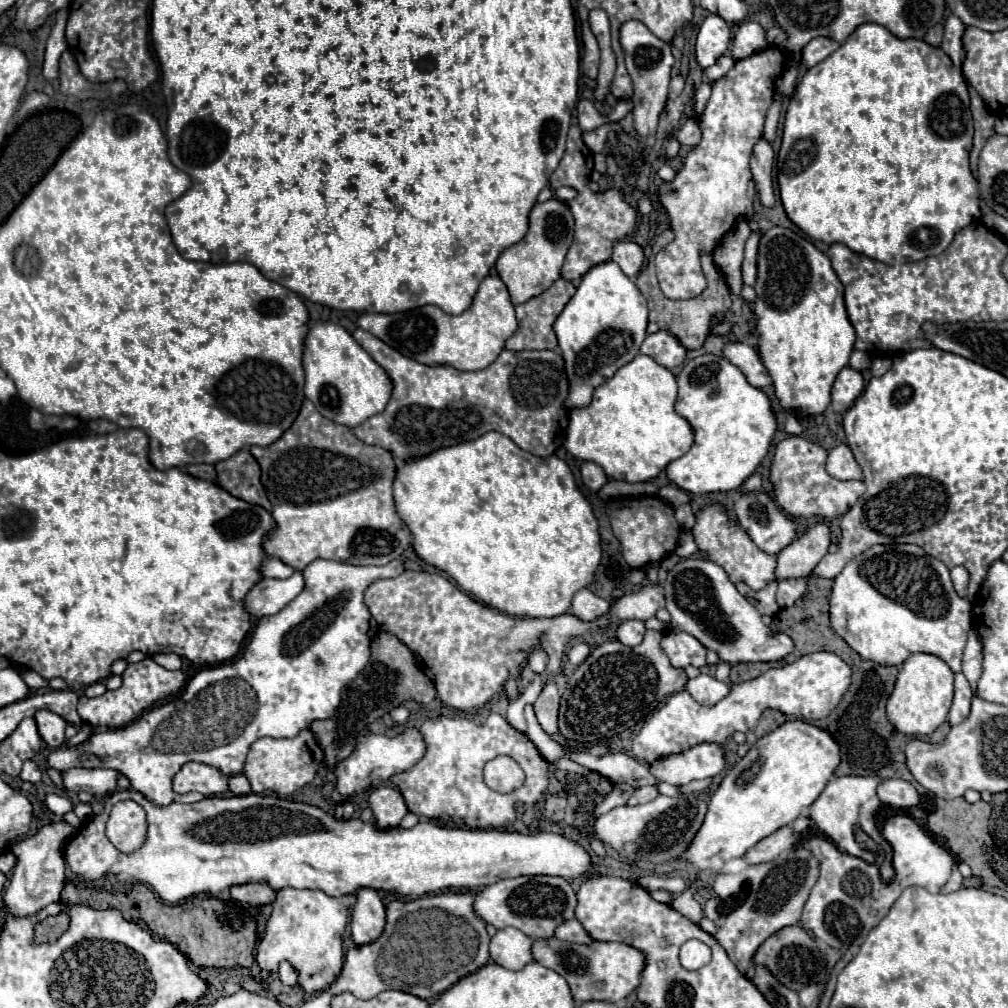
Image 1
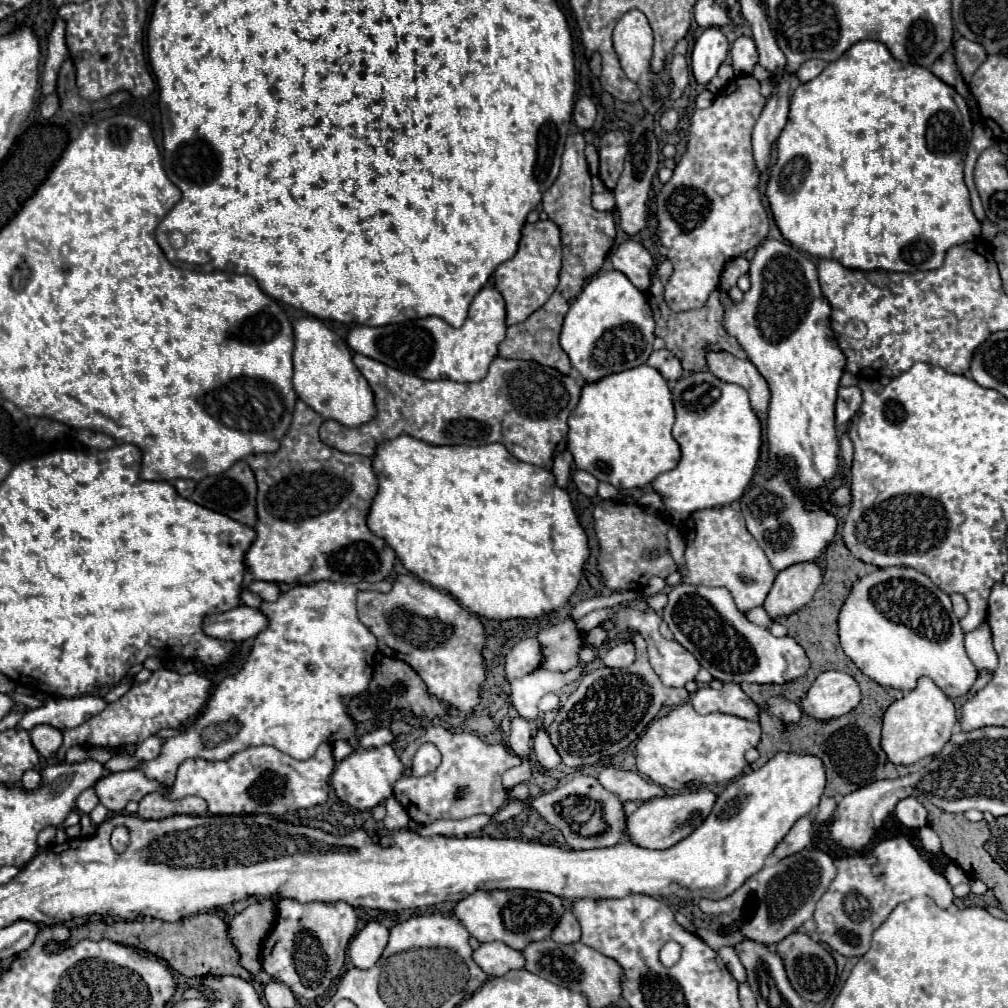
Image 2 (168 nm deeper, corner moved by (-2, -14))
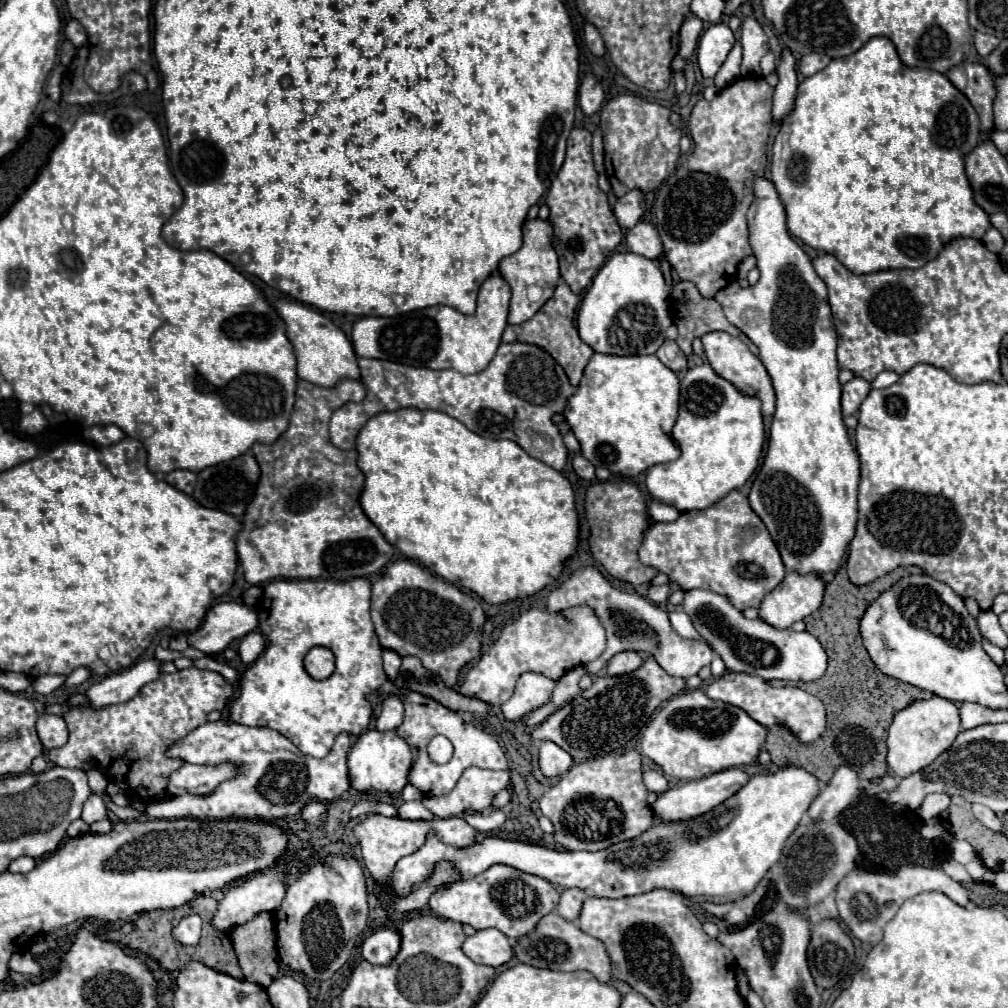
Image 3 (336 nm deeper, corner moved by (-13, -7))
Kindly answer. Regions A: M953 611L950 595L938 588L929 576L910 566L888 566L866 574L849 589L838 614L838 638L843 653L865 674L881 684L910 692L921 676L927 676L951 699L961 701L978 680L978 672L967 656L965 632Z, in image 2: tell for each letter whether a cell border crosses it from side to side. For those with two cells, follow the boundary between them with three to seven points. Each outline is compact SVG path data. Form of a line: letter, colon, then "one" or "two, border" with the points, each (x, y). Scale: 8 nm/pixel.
A: one

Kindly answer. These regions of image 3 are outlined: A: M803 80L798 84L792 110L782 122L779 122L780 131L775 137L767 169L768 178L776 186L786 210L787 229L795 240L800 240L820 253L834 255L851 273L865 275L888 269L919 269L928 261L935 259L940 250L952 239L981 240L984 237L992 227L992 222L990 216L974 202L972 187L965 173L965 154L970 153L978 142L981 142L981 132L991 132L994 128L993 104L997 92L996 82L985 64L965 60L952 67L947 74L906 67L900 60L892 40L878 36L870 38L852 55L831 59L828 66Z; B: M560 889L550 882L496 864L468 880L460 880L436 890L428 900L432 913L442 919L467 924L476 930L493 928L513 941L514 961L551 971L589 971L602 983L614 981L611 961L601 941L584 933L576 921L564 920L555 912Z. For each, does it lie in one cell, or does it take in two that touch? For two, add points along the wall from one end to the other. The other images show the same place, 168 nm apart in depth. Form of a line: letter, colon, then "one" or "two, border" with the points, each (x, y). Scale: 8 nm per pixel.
A: two, border (946, 74), (945, 76), (970, 102), (979, 120), (980, 132)
B: two, border (554, 910), (544, 914), (530, 931), (513, 941)

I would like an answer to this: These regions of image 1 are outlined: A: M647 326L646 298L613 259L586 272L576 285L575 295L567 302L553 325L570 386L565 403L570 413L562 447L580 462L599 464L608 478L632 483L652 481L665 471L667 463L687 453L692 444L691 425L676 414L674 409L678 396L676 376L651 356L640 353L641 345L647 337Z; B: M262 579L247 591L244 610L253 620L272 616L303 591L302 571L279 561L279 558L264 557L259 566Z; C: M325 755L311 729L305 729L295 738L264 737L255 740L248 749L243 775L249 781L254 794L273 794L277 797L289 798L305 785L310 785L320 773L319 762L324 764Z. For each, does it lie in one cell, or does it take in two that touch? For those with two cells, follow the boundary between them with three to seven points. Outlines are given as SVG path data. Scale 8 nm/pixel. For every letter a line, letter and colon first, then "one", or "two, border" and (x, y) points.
A: two, border (639, 353), (607, 377), (592, 392), (591, 399), (586, 405), (575, 406), (570, 409)
B: two, border (296, 571), (284, 579), (262, 578)
C: one

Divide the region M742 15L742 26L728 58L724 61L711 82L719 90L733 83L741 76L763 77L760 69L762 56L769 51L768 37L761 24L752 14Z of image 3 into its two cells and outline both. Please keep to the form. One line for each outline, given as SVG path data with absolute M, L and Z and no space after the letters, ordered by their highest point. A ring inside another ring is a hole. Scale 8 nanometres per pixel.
M748 14L748 16L742 15L741 30L737 35L739 43L743 47L740 64L741 76L763 77L760 60L769 51L769 39L757 19L752 14Z
M738 38L735 40L732 50L728 53L728 58L724 61L722 67L720 67L715 77L711 79L711 82L719 90L733 83L738 78L741 78L741 59L743 54L742 44L739 43Z

